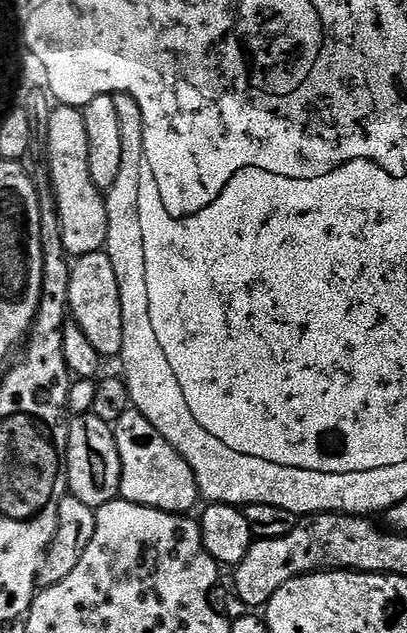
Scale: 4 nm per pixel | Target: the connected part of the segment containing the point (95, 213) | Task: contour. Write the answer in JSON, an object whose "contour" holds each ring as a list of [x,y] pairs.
{"contour":[[[58,104],[50,112],[47,156],[49,175],[57,196],[57,214],[61,220],[65,252],[73,259],[102,252],[109,237],[109,216],[102,190],[97,189],[91,179],[87,123],[83,123],[83,112],[78,106]]]}

